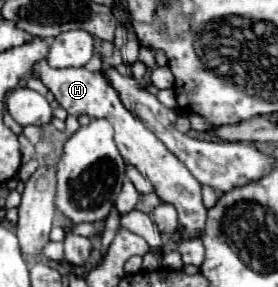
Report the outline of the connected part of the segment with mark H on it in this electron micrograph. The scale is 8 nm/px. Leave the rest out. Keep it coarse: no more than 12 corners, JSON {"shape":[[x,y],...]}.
{"shape":[[103,70],[33,74],[73,116],[109,120],[123,160],[201,236],[207,208],[185,164],[123,106]]}

